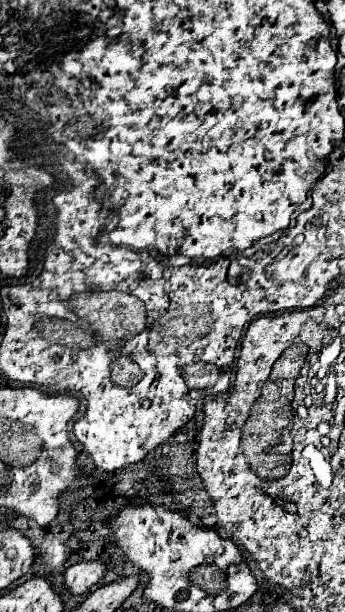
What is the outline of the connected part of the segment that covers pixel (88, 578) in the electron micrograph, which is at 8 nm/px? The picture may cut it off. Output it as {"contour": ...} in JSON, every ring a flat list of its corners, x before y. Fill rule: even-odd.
{"contour":[[80,562,64,572,64,586,70,594,84,594,88,592,106,572,102,562]]}

